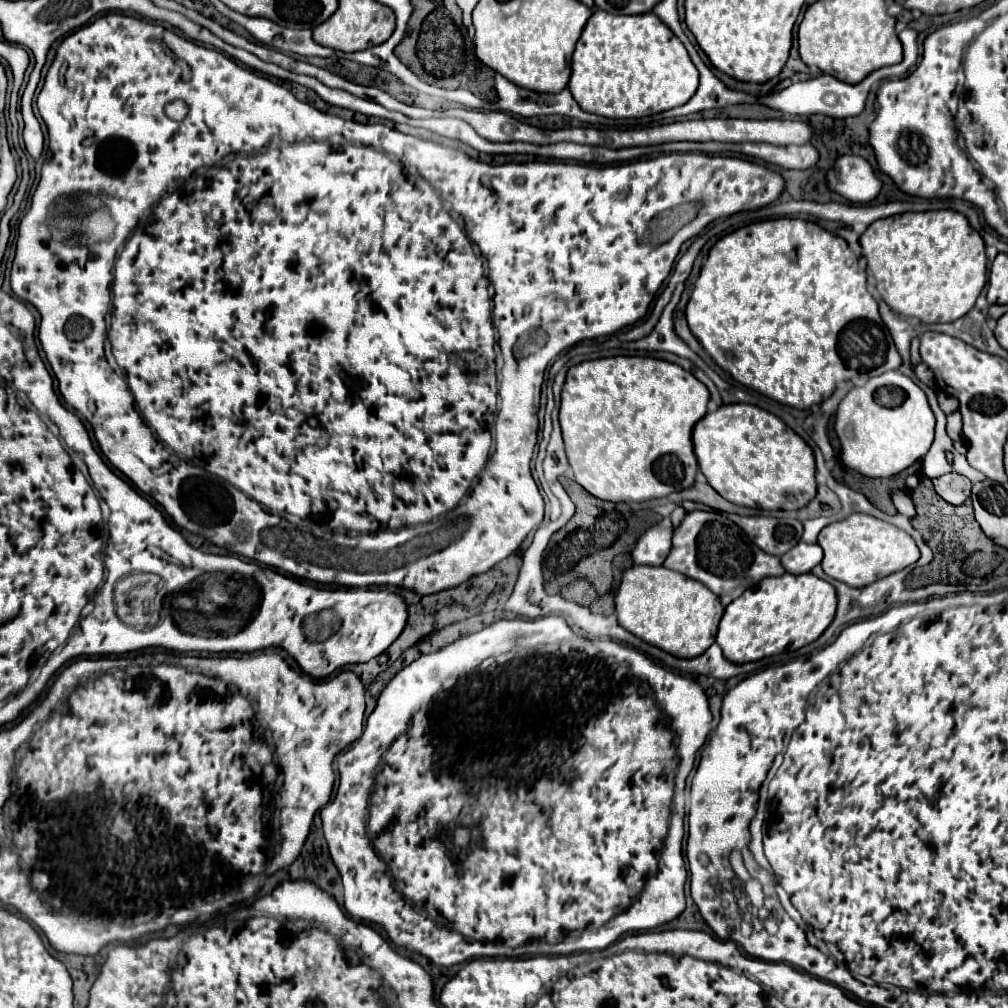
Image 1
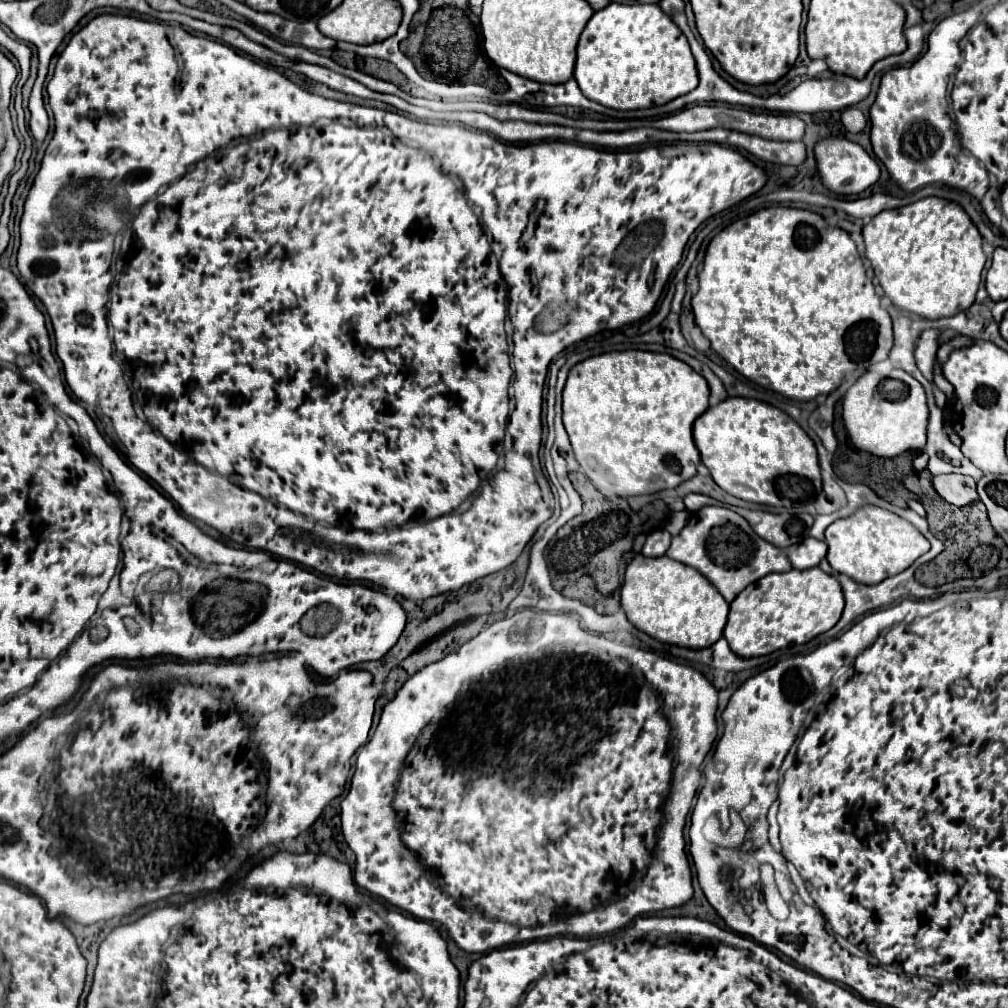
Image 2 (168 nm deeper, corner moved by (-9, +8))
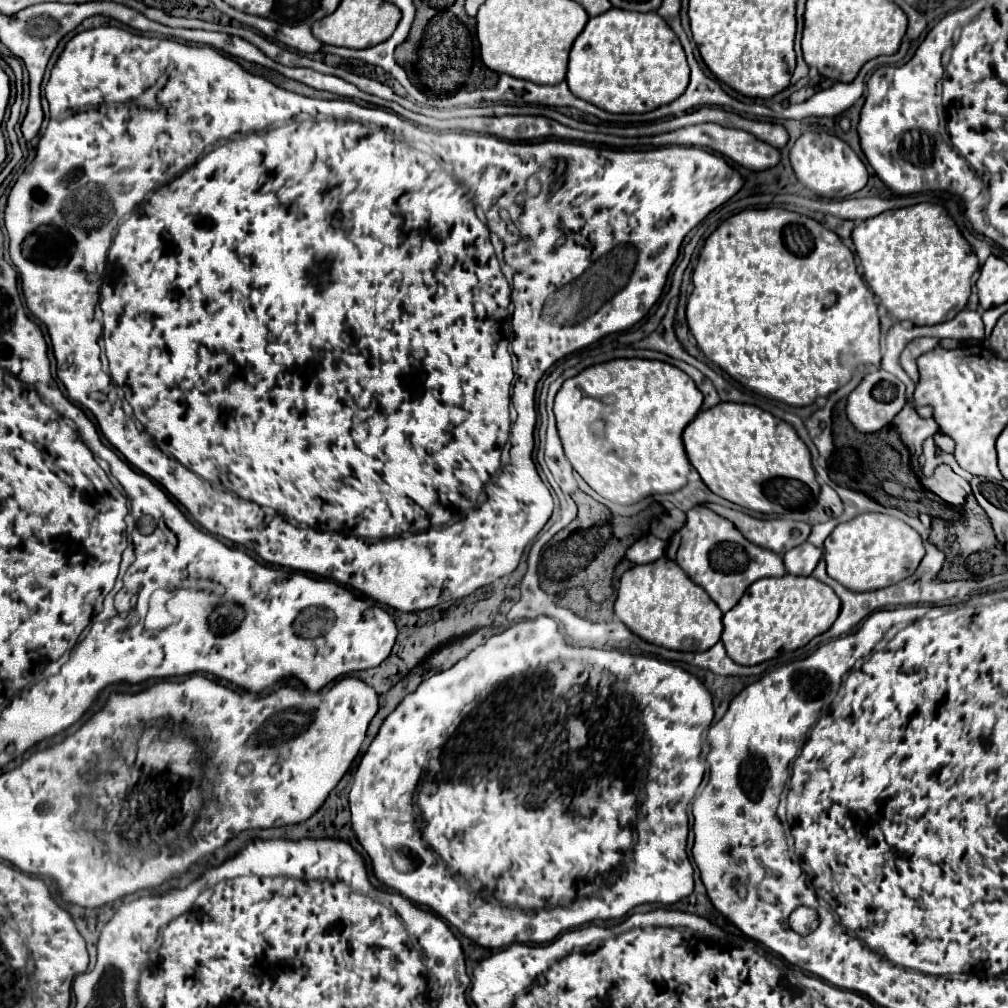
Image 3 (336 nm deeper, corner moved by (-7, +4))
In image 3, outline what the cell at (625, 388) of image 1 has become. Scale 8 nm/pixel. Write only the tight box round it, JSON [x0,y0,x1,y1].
[554,358,702,504]

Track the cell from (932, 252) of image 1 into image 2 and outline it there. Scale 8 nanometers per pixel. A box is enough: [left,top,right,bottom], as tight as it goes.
[862,198,986,320]

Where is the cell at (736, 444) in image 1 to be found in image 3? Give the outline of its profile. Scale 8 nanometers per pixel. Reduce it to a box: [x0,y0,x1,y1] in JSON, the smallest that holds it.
[682,402,820,514]

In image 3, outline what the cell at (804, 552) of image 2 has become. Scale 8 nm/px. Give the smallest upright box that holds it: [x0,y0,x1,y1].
[782,542,822,576]

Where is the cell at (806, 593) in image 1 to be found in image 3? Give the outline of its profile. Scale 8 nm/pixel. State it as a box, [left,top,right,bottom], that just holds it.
[722,576,840,666]

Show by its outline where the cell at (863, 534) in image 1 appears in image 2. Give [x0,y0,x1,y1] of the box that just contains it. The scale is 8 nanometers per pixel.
[826,506,930,584]

